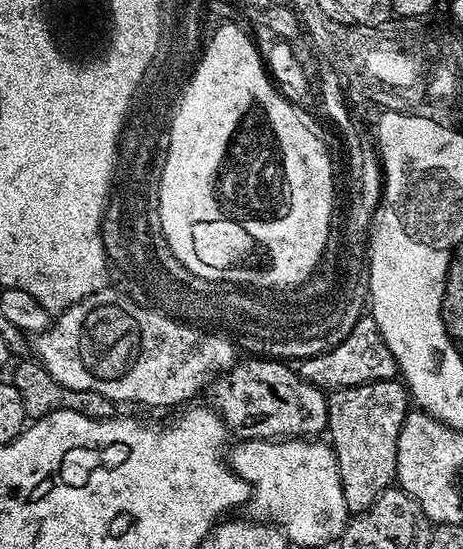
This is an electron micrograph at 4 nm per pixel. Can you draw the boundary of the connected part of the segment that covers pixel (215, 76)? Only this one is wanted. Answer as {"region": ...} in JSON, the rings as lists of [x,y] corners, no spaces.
{"region":[[[237,23],[222,24],[212,30],[210,41],[213,46],[205,47],[201,54],[201,62],[197,70],[188,78],[180,100],[173,111],[171,123],[171,143],[167,151],[166,165],[163,167],[161,186],[159,187],[159,219],[161,230],[179,263],[188,271],[208,281],[216,281],[218,277],[227,277],[234,281],[247,281],[255,285],[290,285],[296,284],[305,273],[312,268],[320,253],[323,241],[331,238],[326,235],[326,224],[335,218],[333,212],[333,167],[329,163],[329,149],[324,145],[322,134],[313,137],[301,121],[297,121],[297,113],[289,109],[282,90],[269,82],[265,74],[265,65],[253,46],[253,41],[237,26]]]}

